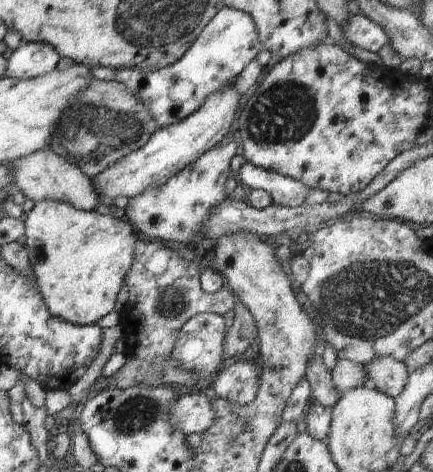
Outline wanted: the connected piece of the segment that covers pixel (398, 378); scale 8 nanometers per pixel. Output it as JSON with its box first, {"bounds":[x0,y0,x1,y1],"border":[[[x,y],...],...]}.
{"bounds":[364,356,408,399],"border":[[[393,356],[377,358],[364,365],[371,381],[371,386],[395,399],[405,387],[408,371],[403,362]]]}

